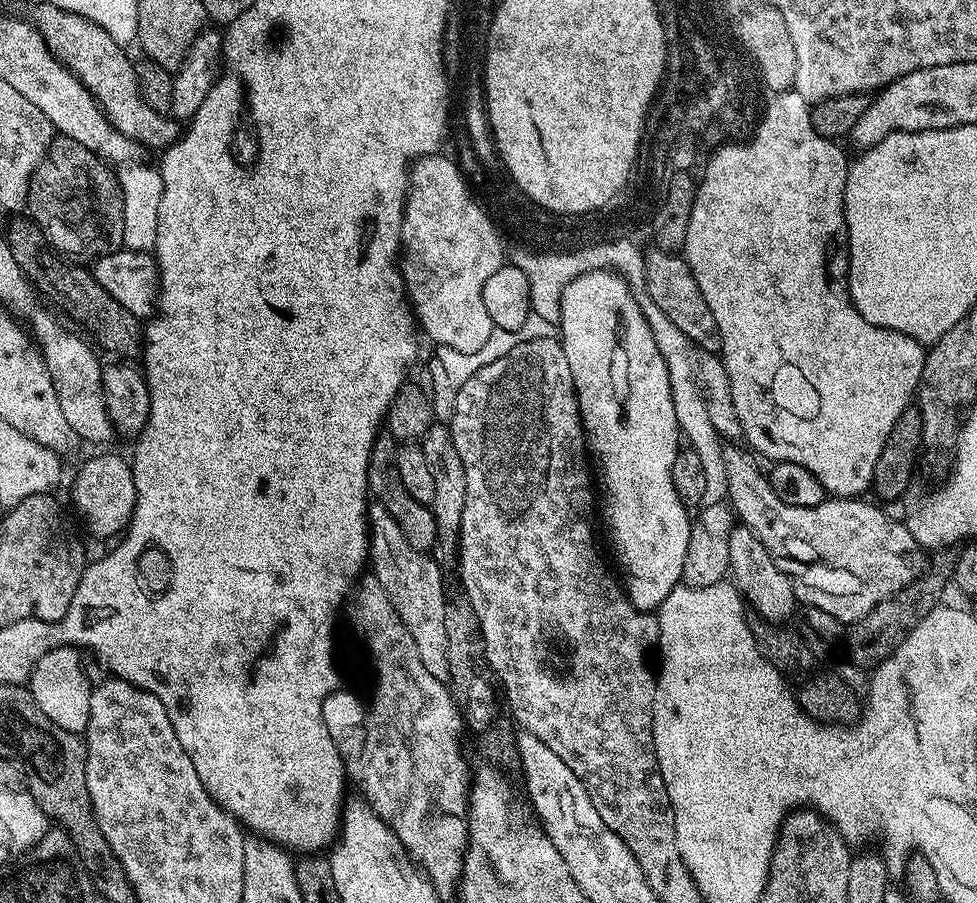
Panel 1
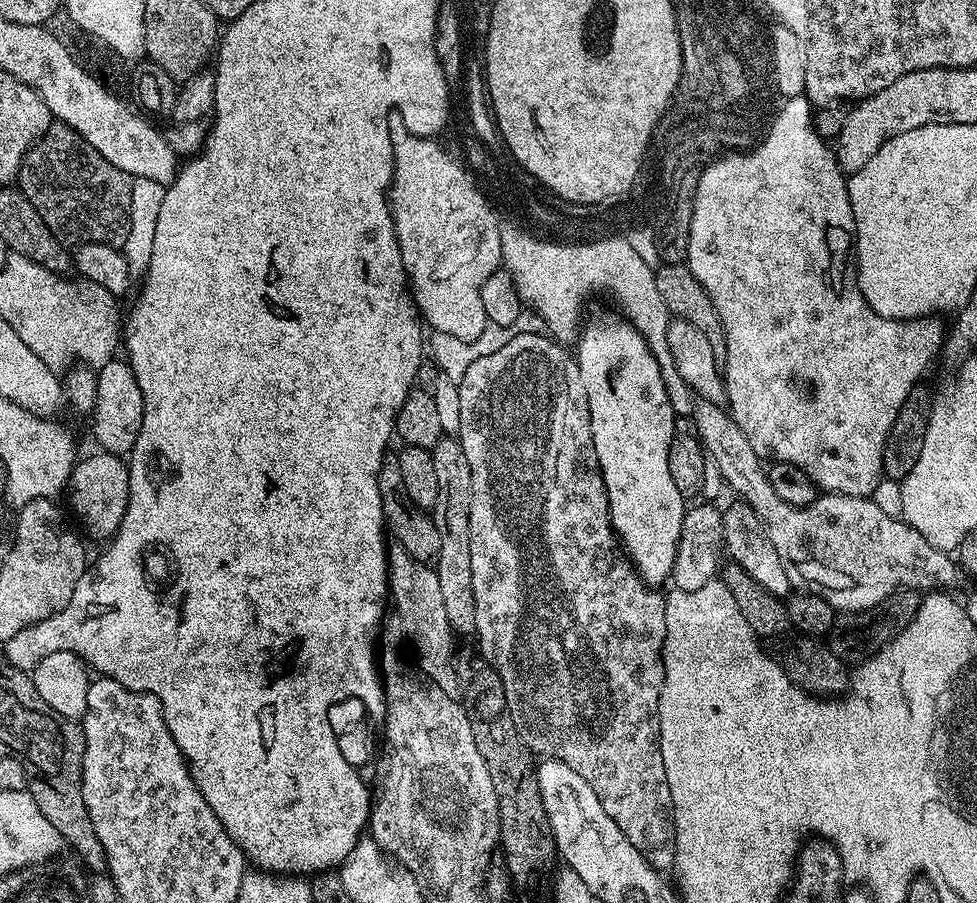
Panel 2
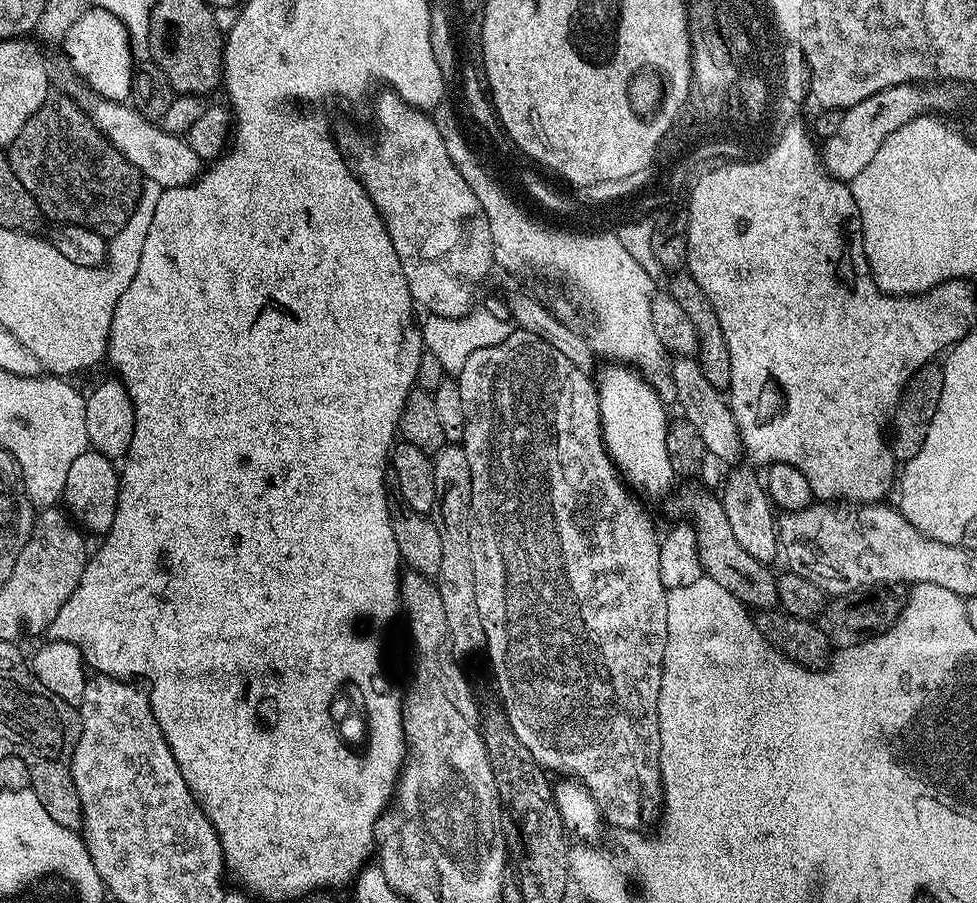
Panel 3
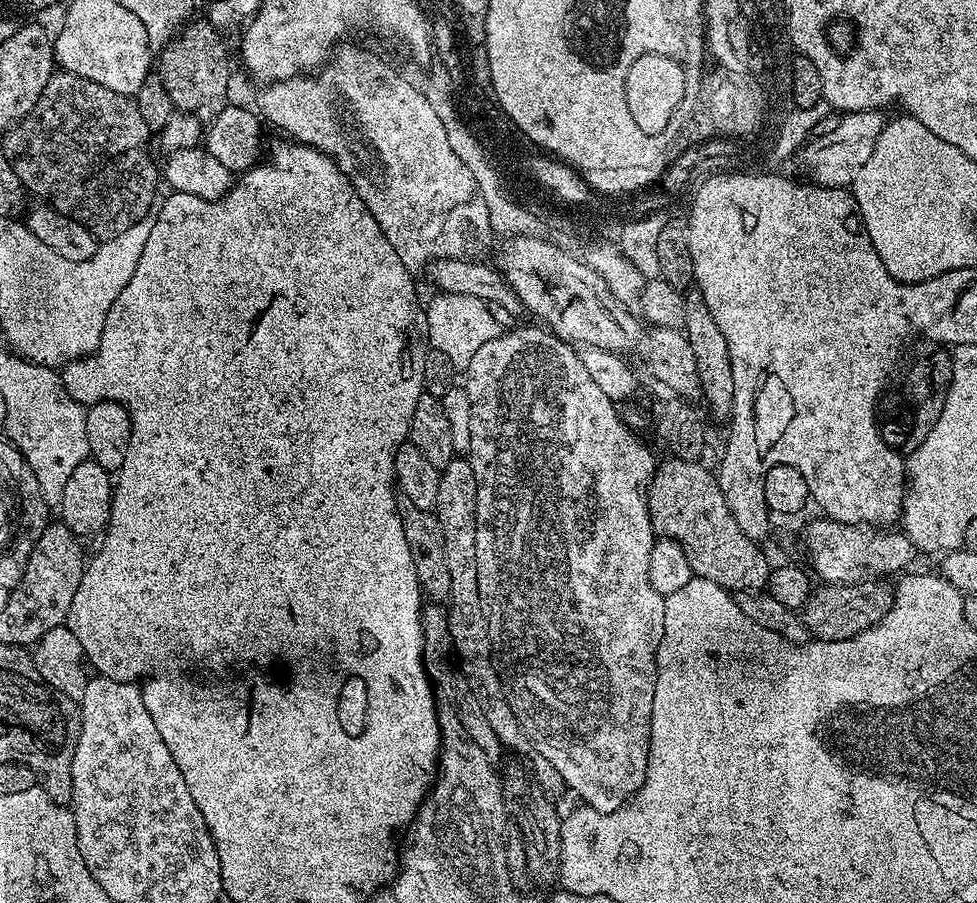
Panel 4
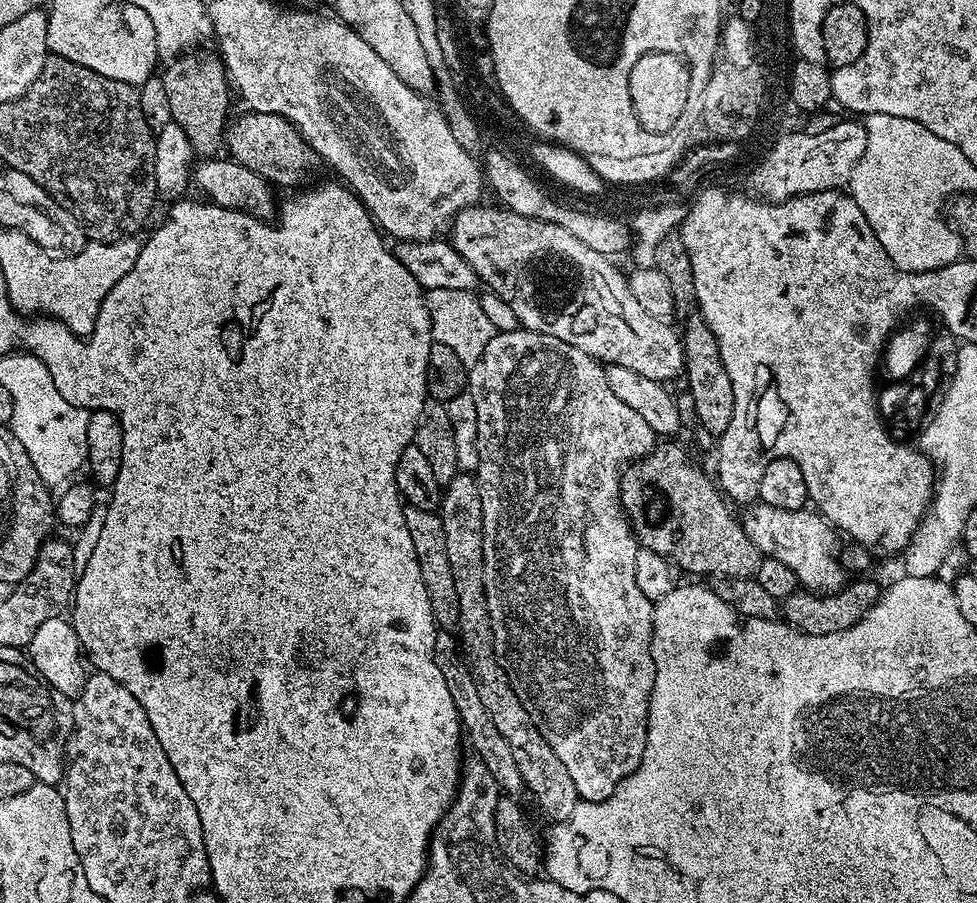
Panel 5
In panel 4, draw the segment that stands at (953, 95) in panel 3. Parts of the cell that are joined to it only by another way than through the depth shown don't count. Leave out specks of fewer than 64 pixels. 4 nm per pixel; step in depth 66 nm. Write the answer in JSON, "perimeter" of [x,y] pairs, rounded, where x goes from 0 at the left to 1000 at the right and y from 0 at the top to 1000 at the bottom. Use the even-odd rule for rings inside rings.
{"perimeter":[[[901,122],[869,124],[859,130],[860,138],[855,145],[828,154],[828,159],[819,173],[819,182],[827,194],[824,196],[832,204],[840,204],[842,208],[868,208],[878,188],[886,184],[890,171],[895,171],[895,162],[907,136],[905,127]]]}

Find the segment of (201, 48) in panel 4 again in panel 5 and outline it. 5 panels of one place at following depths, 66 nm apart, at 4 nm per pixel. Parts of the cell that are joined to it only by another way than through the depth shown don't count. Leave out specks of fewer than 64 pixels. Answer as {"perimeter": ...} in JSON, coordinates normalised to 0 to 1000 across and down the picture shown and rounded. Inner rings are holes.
{"perimeter":[[[201,55],[185,60],[167,76],[170,105],[174,109],[176,136],[184,137],[194,153],[198,169],[205,175],[217,175],[226,167],[231,155],[233,128],[233,102],[235,90],[228,70],[220,61],[204,62]],[[193,61],[193,62],[192,62]],[[221,65],[221,66],[220,66]]]}

